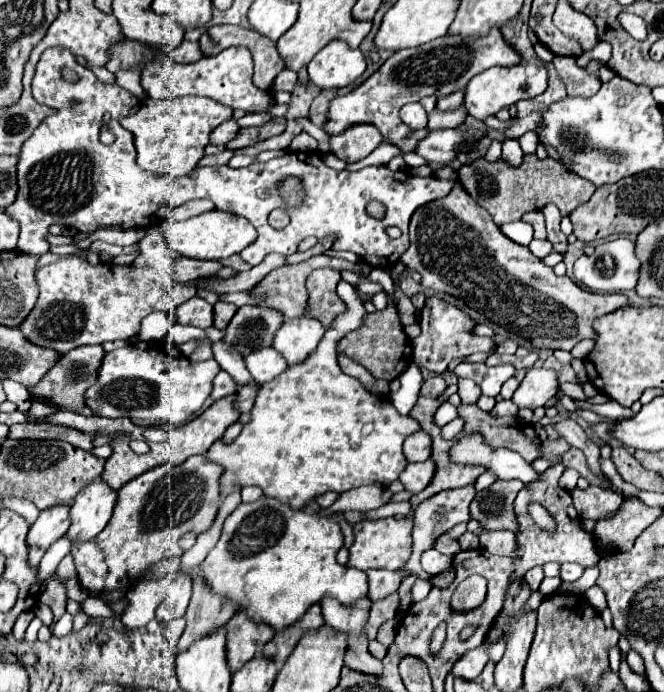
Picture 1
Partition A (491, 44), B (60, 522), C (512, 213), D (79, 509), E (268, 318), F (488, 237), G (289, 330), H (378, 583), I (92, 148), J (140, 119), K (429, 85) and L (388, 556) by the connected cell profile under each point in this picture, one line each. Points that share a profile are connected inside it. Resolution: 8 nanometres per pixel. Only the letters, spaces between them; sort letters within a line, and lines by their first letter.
A K
B
C
D
E
F
G
H
I
J
L

